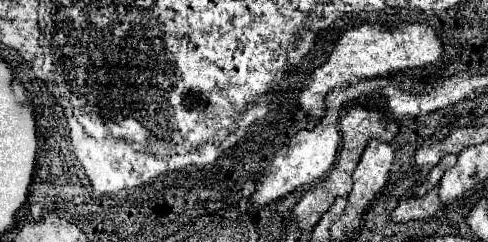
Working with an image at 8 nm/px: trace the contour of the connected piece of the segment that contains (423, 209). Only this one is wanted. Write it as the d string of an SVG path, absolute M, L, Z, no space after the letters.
M438 185L430 189L424 197L410 197L400 201L400 205L394 209L392 217L398 223L406 223L410 219L424 219L434 215L442 207L440 197L438 197Z

